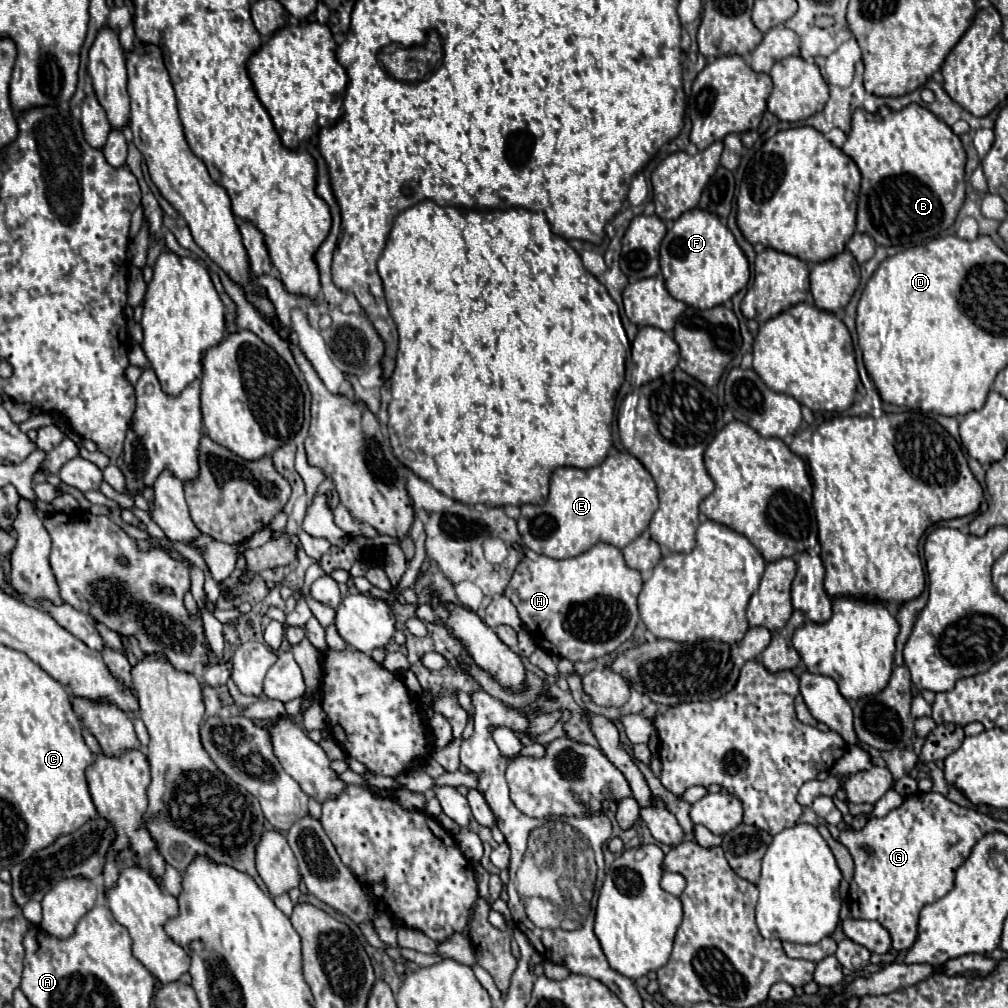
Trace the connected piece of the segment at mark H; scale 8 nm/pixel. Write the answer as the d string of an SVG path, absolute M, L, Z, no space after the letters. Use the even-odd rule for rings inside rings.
M598 542L588 552L574 558L564 560L554 560L548 556L538 556L536 560L524 558L516 566L512 580L504 590L504 596L516 606L526 630L530 632L534 642L538 642L536 644L538 648L548 650L556 656L564 656L570 662L588 662L614 652L620 644L624 644L632 636L640 620L636 600L642 590L642 582L644 582L642 574L626 566L620 548Z

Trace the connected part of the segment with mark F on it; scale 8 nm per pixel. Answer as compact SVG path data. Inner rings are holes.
M694 208L674 220L660 246L660 270L664 284L676 300L694 308L714 308L730 300L748 284L750 268L744 252L734 240L734 234L716 214Z

